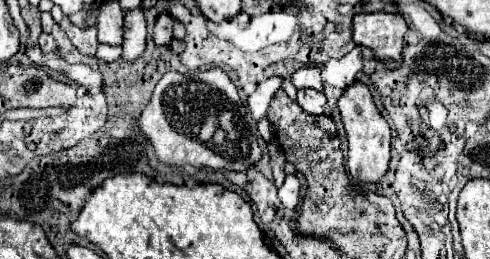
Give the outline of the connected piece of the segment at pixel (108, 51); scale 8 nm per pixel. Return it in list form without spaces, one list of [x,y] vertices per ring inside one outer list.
[[[100,44],[98,46],[98,52],[96,52],[96,58],[100,60],[118,60],[122,56],[122,46],[110,46],[110,44]]]

